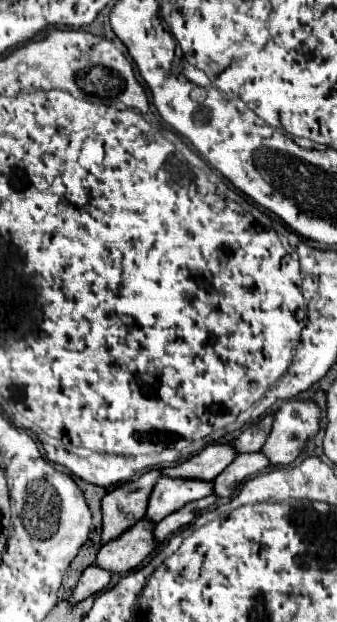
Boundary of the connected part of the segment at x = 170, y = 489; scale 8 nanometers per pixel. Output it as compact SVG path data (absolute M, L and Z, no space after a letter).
M162 476L150 494L148 512L144 518L160 522L168 514L182 508L184 504L212 494L212 488L214 488L214 482L170 480L170 476Z

